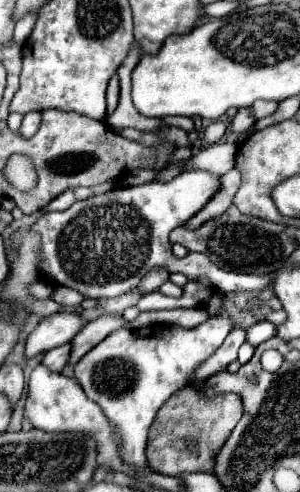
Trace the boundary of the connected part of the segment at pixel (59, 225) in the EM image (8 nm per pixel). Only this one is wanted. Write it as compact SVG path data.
M188 170L174 180L166 184L148 182L142 186L128 186L120 190L110 190L100 196L92 196L80 202L74 202L64 212L46 212L42 214L34 224L32 230L40 234L42 246L40 246L40 272L42 276L54 284L68 286L72 290L78 290L86 298L112 298L120 296L132 288L136 288L142 280L142 276L152 270L154 266L168 266L168 272L182 272L188 278L208 278L210 284L220 290L222 294L234 292L234 290L254 290L260 292L268 288L276 274L238 274L238 272L226 272L220 270L216 264L208 260L204 254L188 254L186 258L176 258L172 254L172 244L168 240L168 234L178 228L180 224L188 222L194 214L198 214L208 200L218 192L220 176L206 172L206 170Z

